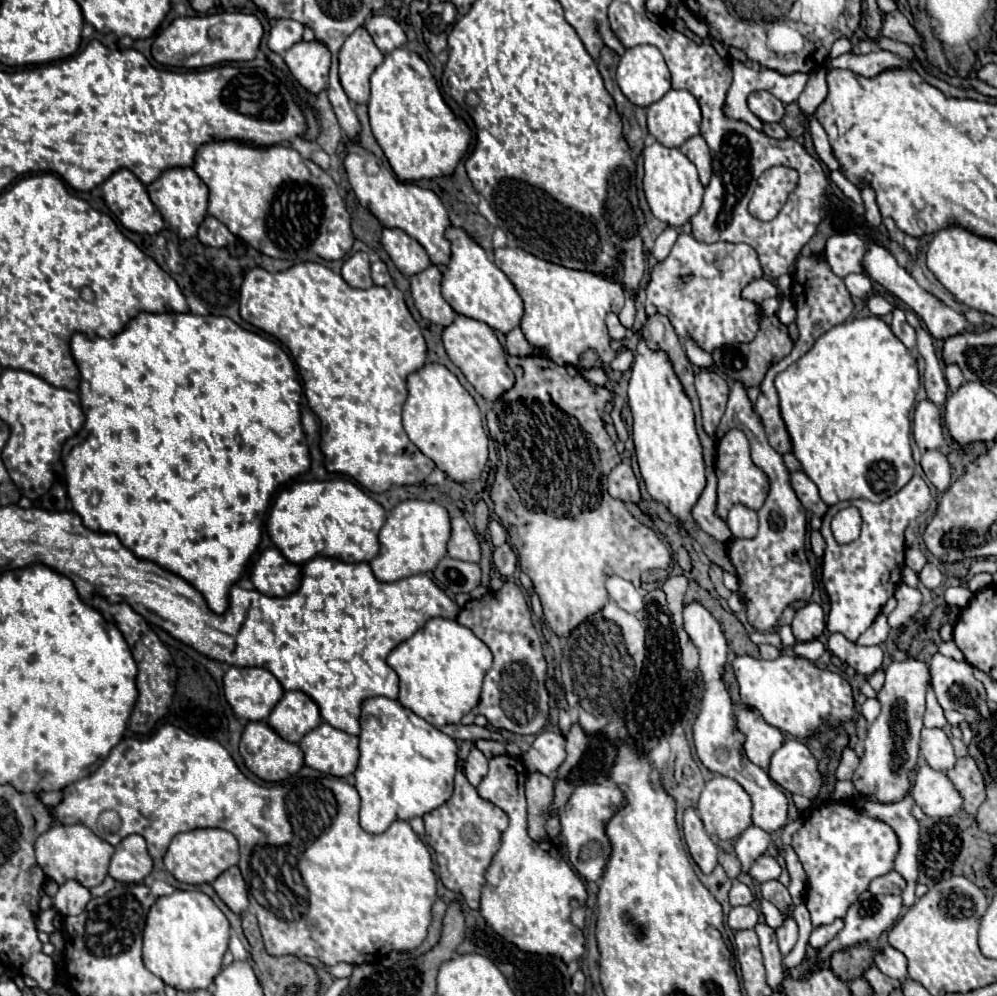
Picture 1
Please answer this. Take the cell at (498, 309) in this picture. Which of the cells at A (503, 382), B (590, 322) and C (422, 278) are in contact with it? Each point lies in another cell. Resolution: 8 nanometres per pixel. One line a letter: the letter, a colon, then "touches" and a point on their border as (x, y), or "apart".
A: touches (477, 320)
B: touches (514, 288)
C: touches (442, 294)

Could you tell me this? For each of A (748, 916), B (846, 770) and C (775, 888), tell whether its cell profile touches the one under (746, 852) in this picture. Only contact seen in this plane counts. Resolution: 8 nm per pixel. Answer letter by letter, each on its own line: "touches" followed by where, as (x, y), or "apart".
A: apart
B: apart
C: apart

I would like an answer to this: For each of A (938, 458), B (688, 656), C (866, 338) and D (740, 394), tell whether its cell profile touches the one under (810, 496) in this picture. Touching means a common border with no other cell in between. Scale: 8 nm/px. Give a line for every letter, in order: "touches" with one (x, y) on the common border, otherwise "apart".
A: apart
B: apart
C: touches (816, 487)
D: touches (795, 493)

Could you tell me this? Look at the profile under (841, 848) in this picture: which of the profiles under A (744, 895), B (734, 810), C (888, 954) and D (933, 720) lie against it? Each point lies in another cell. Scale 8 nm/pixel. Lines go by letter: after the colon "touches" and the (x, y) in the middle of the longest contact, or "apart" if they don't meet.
A: apart
B: apart
C: apart
D: apart

